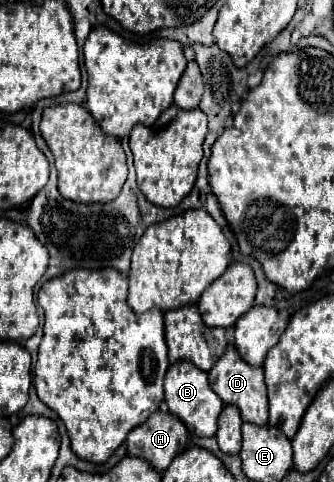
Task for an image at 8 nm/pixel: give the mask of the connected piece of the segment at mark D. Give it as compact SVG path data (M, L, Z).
M233 343L225 347L223 355L215 361L215 367L211 367L207 375L213 391L223 399L223 403L239 407L243 421L249 421L255 425L267 425L267 389L263 381L263 369L251 367L249 363L245 363L235 351Z

